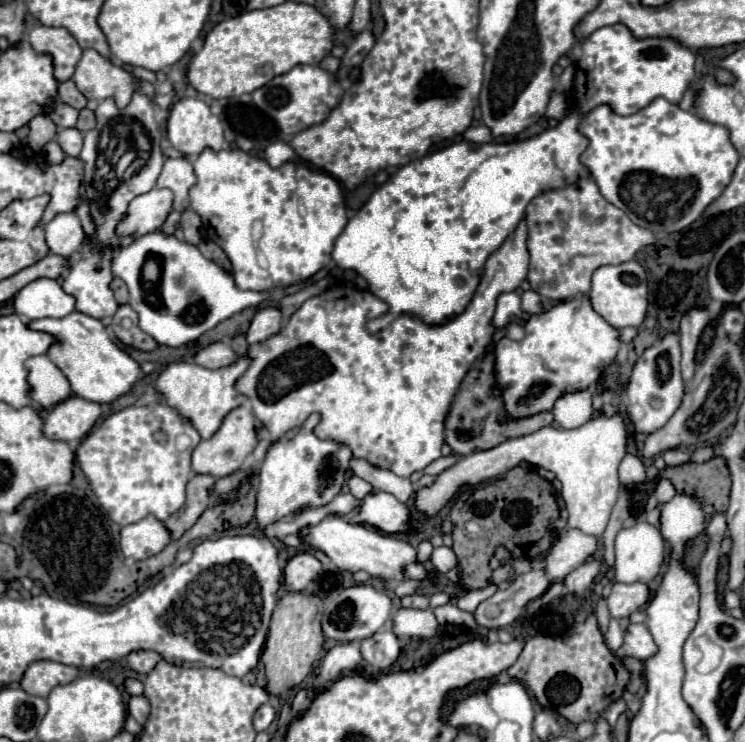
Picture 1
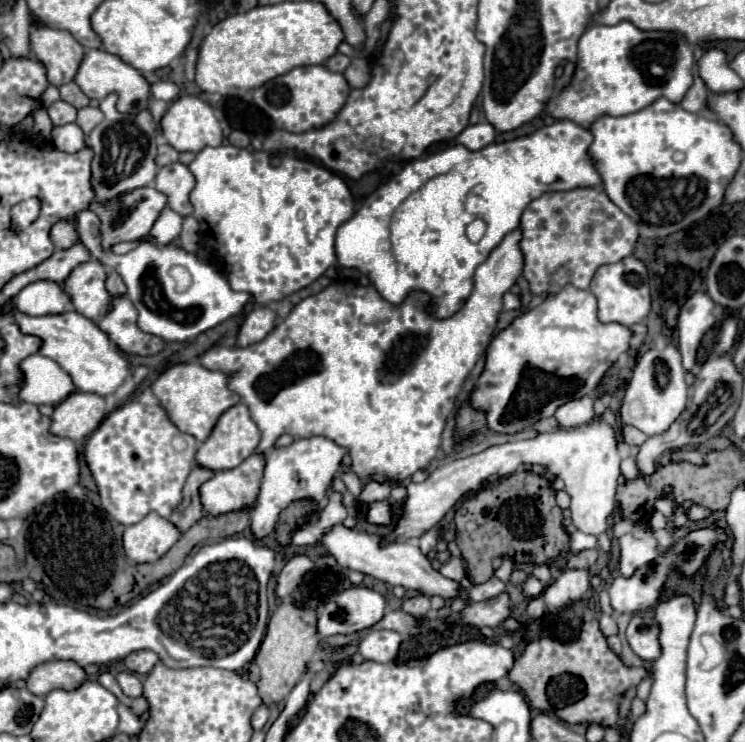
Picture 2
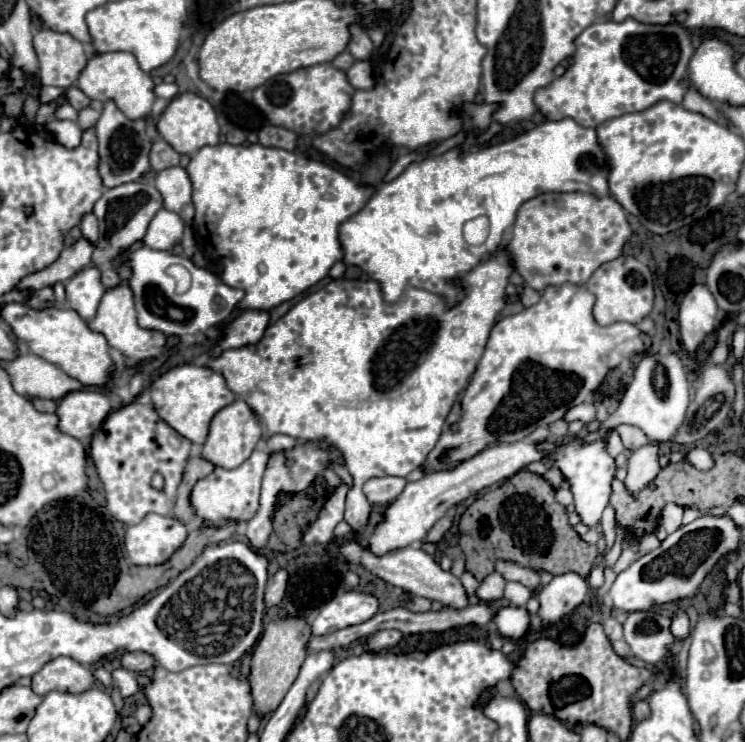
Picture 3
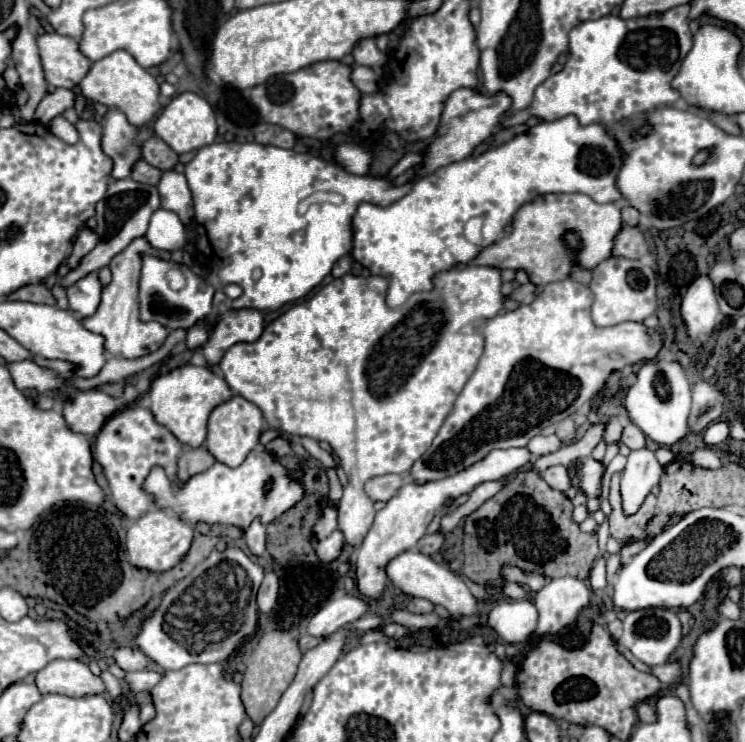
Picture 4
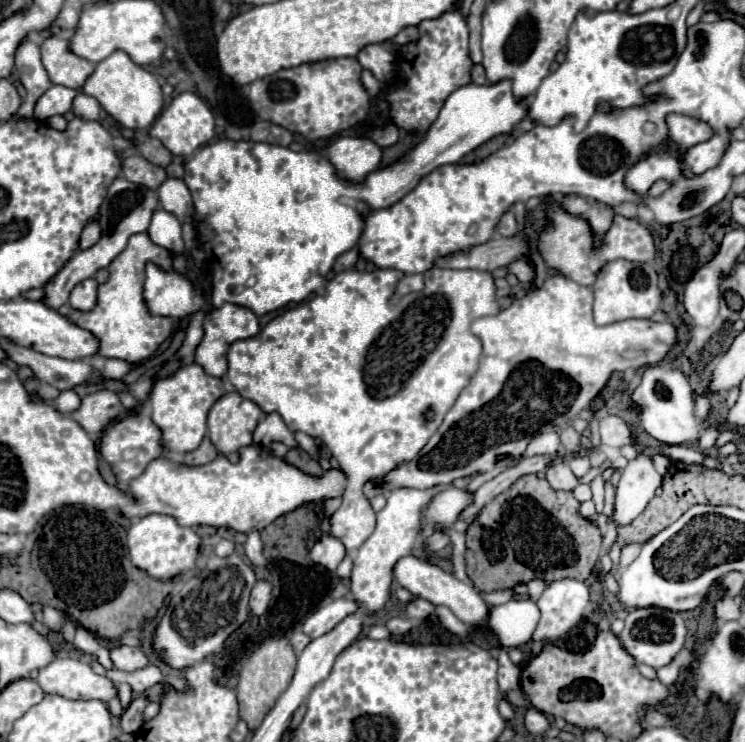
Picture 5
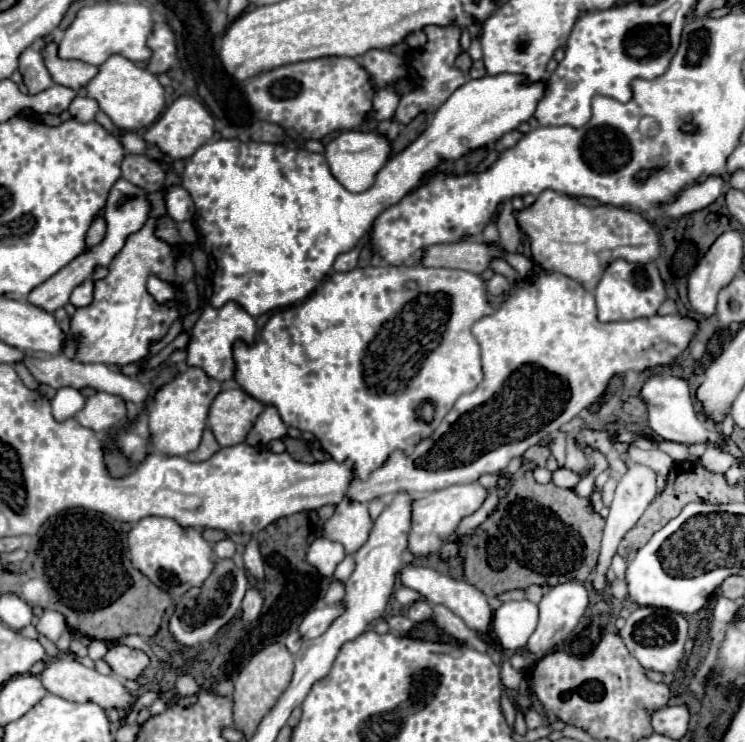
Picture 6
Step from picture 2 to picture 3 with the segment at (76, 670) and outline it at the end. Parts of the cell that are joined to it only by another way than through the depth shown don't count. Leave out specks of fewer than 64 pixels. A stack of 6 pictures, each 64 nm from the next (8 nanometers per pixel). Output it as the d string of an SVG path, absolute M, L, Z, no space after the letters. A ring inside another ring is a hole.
M54 658L32 676L32 690L40 696L52 690L82 694L94 686L96 678L92 676L92 670L72 658Z

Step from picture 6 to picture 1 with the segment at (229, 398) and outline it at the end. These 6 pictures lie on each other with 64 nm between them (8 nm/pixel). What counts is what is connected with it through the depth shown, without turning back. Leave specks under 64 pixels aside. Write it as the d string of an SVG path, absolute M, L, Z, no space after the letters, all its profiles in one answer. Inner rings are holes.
M238 406L232 412L226 414L226 418L222 420L218 432L208 438L202 440L194 454L192 454L192 470L194 472L204 472L204 474L212 474L214 478L222 478L232 474L234 470L238 470L242 466L242 462L246 460L246 456L256 448L258 444L258 434L256 434L256 420L252 416L252 412L246 406Z

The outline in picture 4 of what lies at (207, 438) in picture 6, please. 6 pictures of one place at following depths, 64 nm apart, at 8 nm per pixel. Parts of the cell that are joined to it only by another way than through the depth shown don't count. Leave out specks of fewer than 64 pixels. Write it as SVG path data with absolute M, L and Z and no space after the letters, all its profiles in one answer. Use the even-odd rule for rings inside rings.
M188 448L178 456L178 480L184 482L188 476L194 476L198 472L204 472L204 468L210 468L214 464L214 456L204 448Z

